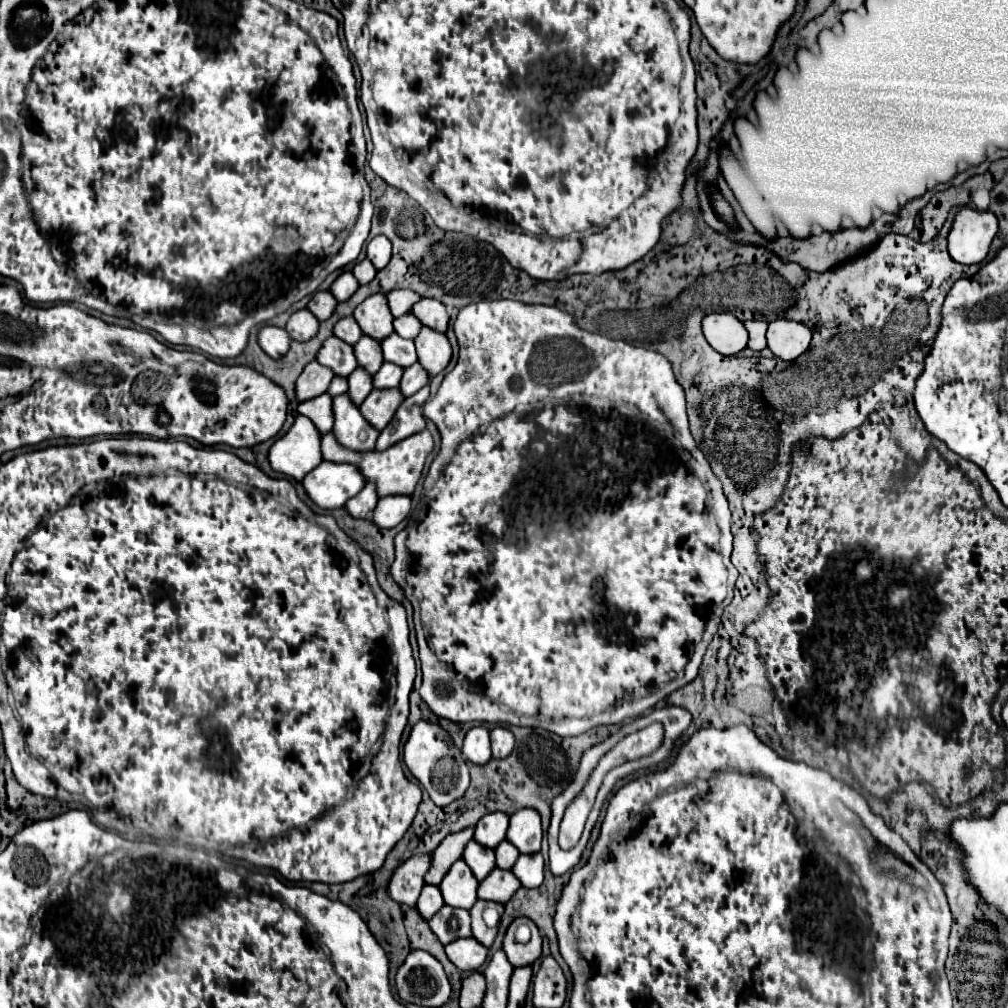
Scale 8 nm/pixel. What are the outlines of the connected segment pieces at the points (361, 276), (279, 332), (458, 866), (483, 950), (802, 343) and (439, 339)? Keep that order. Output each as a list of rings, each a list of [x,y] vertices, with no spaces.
[[[363,259],[363,261],[359,261],[359,263],[355,263],[355,267],[353,267],[353,275],[357,277],[357,281],[363,285],[363,283],[369,283],[373,277],[375,277],[375,273],[377,273],[377,269],[373,267],[373,263],[369,261],[369,259]]]
[[[267,325],[259,331],[259,345],[269,357],[277,357],[277,359],[283,357],[289,351],[289,343],[291,343],[291,337],[281,327]]]
[[[459,859],[449,869],[449,873],[439,885],[445,903],[449,903],[451,907],[463,907],[463,909],[471,909],[475,905],[477,887],[479,887],[479,881],[473,877],[473,871],[463,859]]]
[[[475,937],[457,939],[457,941],[449,943],[445,947],[445,951],[447,951],[447,957],[461,971],[477,971],[485,963],[487,953],[489,953],[489,949],[485,945],[481,945]]]
[[[777,319],[769,323],[767,329],[767,347],[777,359],[793,361],[807,351],[811,343],[811,329],[797,321]]]
[[[423,327],[415,339],[415,347],[417,347],[421,365],[425,365],[425,369],[429,369],[431,377],[437,375],[439,371],[443,371],[451,361],[451,353],[453,353],[451,343],[445,337],[445,333],[439,333],[437,329]]]

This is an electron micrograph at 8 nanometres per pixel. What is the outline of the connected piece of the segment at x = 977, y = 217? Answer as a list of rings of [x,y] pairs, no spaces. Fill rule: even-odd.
[[[963,207],[949,231],[949,255],[963,265],[985,261],[995,235],[999,233],[999,221],[991,211],[977,211]]]

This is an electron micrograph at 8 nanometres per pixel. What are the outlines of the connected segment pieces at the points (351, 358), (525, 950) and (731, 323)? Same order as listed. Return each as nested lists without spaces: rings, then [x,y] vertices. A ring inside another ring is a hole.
[[[335,335],[323,343],[323,347],[317,353],[317,361],[321,365],[327,365],[329,369],[333,369],[335,375],[341,377],[349,377],[349,373],[357,367],[357,357],[353,353],[353,347]]]
[[[517,917],[507,929],[507,935],[503,941],[503,951],[509,955],[509,961],[513,967],[525,967],[525,965],[533,965],[541,957],[541,943],[543,943],[543,939],[541,939],[537,925],[527,917]],[[519,925],[529,925],[529,929],[531,929],[531,939],[527,943],[515,941],[515,931]]]
[[[709,313],[701,323],[707,343],[721,355],[735,355],[747,347],[747,331],[731,313]]]

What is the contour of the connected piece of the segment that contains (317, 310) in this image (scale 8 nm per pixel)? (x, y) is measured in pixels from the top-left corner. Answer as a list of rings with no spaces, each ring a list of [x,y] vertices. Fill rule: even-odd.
[[[317,291],[307,307],[313,311],[313,315],[319,317],[319,321],[325,321],[335,311],[335,305],[337,305],[337,301],[331,291]]]

